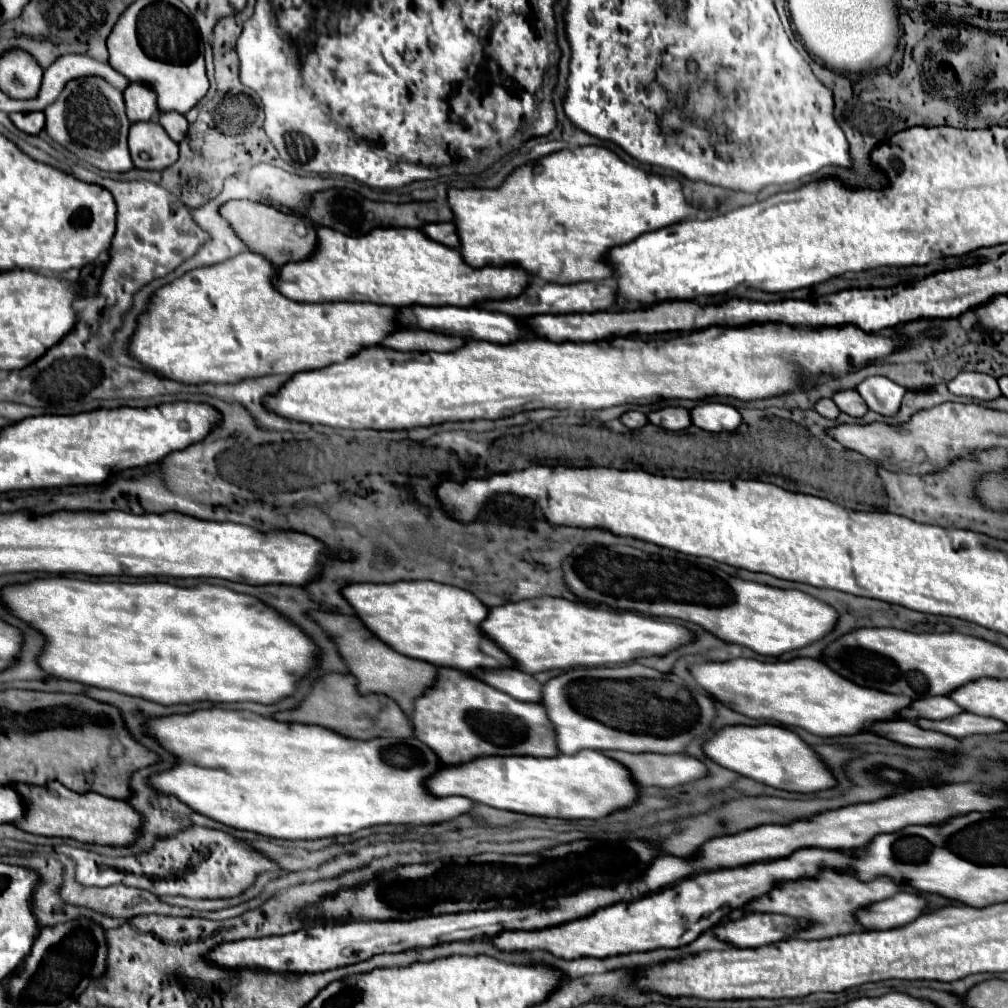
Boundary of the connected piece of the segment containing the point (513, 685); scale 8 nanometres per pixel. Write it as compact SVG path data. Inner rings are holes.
M485 670L485 672L473 672L475 676L481 676L487 684L493 684L493 688L501 688L501 692L509 692L515 700L521 702L531 702L531 704L541 704L543 694L541 694L541 684L529 676L527 672L519 670Z

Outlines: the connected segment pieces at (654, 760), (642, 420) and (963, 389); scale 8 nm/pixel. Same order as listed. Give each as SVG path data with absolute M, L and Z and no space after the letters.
M605 752L605 754L629 766L631 772L635 772L633 776L641 780L641 786L675 788L709 776L707 766L689 754L677 754L677 756L661 756L655 752L645 754Z
M629 410L629 412L625 412L625 414L619 418L619 422L621 422L623 426L627 426L629 430L635 430L635 428L641 428L643 424L647 424L647 416L645 416L643 412Z
M959 372L951 382L947 382L947 388L957 396L971 396L979 400L993 400L1001 396L997 380L983 372Z

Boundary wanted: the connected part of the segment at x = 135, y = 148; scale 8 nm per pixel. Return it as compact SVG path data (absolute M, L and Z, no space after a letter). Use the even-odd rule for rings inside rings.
M141 122L129 128L129 152L135 168L161 170L171 166L179 158L179 148L169 134L155 122ZM147 154L149 158L141 158Z

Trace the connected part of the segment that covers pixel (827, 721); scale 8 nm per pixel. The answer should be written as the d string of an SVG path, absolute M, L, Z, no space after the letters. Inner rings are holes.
M737 658L719 664L691 666L691 674L709 694L739 714L757 720L773 720L783 726L797 726L823 738L869 732L877 722L901 718L901 710L913 704L913 698L909 696L893 696L853 684L849 678L815 658L795 658L789 662Z

